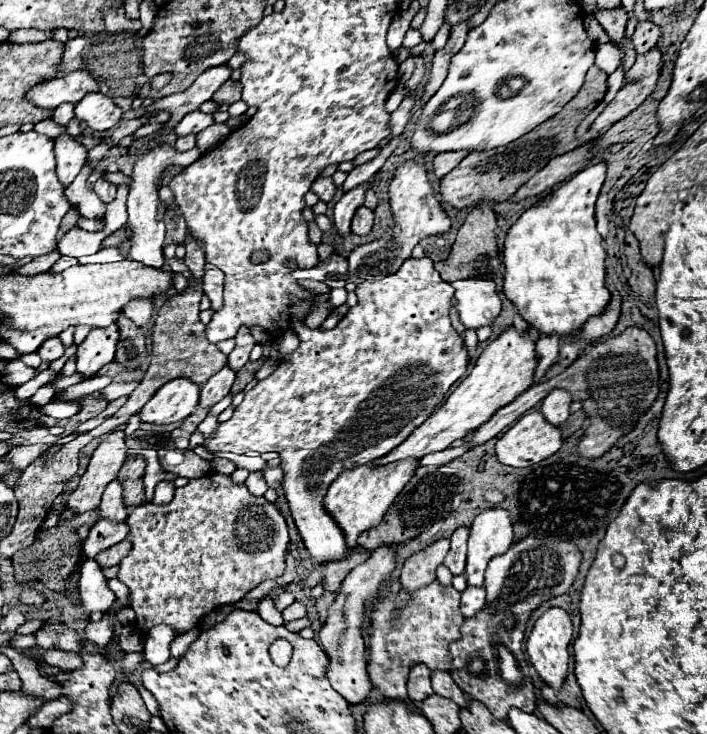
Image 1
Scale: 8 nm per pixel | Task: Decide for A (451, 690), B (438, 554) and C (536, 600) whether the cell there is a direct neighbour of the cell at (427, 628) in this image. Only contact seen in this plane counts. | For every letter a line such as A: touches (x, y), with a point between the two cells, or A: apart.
A: touches (440, 670)
B: touches (419, 587)
C: touches (452, 642)

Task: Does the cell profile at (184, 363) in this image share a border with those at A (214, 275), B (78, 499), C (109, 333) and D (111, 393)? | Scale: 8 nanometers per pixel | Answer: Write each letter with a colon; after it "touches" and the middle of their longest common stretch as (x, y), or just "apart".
A: touches (201, 278)
B: touches (108, 432)
C: apart
D: touches (132, 390)

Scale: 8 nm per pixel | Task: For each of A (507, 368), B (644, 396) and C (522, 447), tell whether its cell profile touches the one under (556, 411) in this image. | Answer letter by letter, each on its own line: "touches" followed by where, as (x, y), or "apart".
A: apart
B: touches (559, 389)
C: touches (547, 420)

